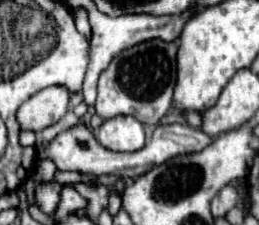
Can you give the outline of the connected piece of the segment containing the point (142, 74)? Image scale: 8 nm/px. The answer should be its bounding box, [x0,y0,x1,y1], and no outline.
[96,40,178,124]

